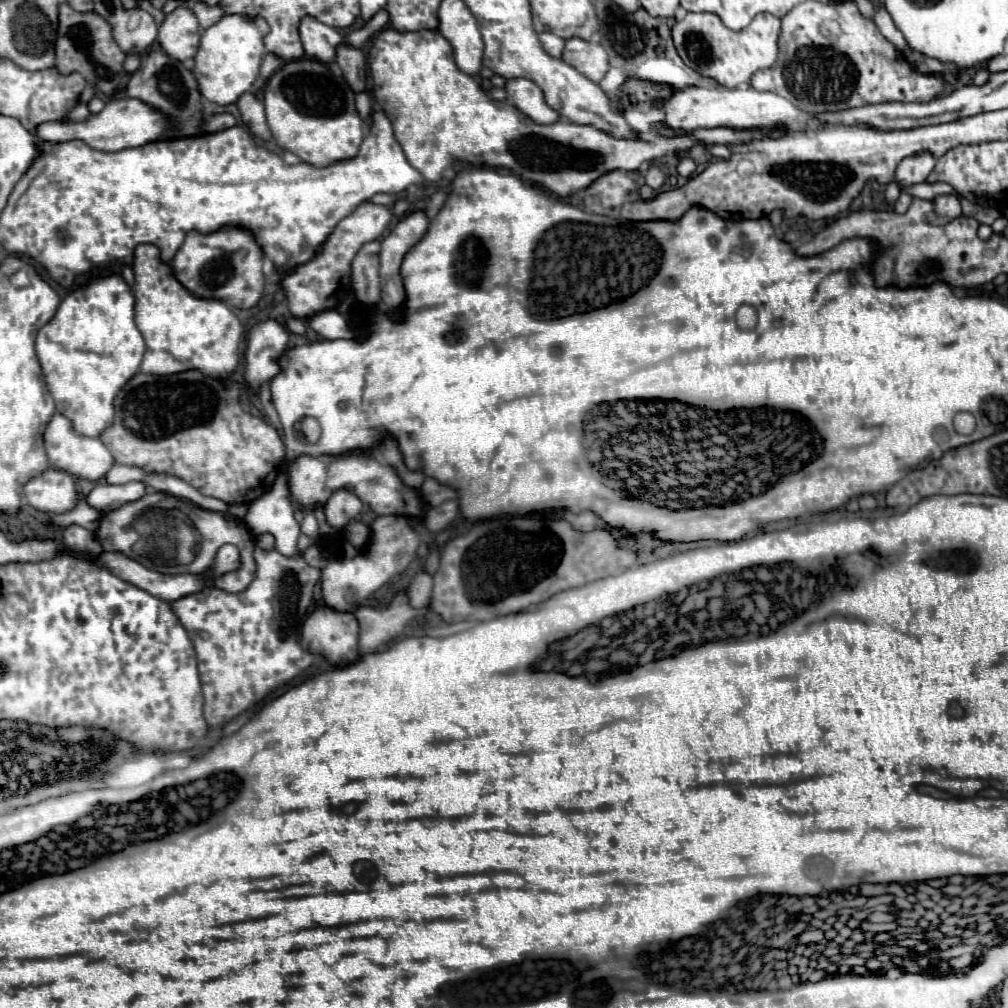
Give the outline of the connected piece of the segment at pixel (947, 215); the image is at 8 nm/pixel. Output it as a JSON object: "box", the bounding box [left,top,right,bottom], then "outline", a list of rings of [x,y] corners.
{"box":[933,195,961,225],"outline":[[[939,195],[937,199],[933,199],[933,205],[935,205],[935,213],[937,213],[935,223],[943,225],[961,215],[961,203],[955,195]]]}

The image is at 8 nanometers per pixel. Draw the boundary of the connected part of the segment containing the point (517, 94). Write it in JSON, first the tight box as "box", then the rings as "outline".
{"box":[509,79,557,123],"outline":[[[509,79],[511,85],[511,103],[525,115],[529,115],[535,123],[555,123],[557,111],[545,103],[541,89],[529,79]]]}

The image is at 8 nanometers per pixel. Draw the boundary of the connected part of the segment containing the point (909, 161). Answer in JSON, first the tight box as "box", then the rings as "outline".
{"box":[895,151,935,187],"outline":[[[929,151],[909,155],[899,163],[897,173],[895,173],[895,181],[901,187],[913,185],[913,183],[925,183],[927,175],[933,171],[933,167],[935,167],[935,157]]]}

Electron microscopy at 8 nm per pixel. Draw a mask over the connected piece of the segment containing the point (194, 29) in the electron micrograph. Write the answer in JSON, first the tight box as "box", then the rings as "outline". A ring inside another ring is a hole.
{"box":[159,7,203,61],"outline":[[[177,7],[173,13],[165,15],[165,21],[159,27],[159,45],[161,49],[177,59],[185,61],[195,57],[203,27],[189,7]]]}

